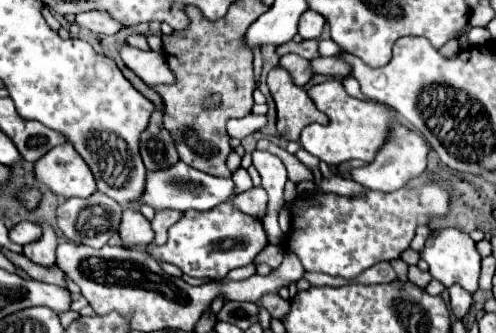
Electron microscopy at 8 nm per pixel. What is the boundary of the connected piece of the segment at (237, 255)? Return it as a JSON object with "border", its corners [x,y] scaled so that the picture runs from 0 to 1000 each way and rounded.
{"border":[[[448,607],[435,625],[419,631],[419,637],[375,637],[343,691],[339,691],[339,727],[327,745],[286,745],[294,757],[302,757],[306,769],[315,769],[323,787],[343,787],[355,793],[367,823],[375,829],[391,829],[391,835],[452,835],[464,811],[508,793],[512,775],[528,757],[528,745],[540,733],[540,709],[536,691],[528,679],[528,667],[520,655],[508,655],[492,637],[484,637],[480,625],[468,619],[468,607]]]}

